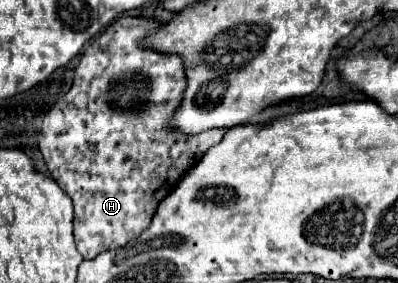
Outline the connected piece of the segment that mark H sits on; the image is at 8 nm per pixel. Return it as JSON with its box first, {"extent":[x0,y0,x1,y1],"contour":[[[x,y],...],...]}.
{"extent":[39,16,227,260],"contour":[[[123,16],[99,34],[81,56],[71,90],[45,114],[39,132],[39,150],[45,164],[49,166],[51,162],[53,180],[73,200],[75,244],[86,260],[135,240],[153,222],[157,206],[179,184],[183,174],[187,174],[211,146],[219,144],[227,132],[225,128],[213,128],[197,136],[187,136],[171,126],[187,88],[187,76],[179,54],[157,52],[143,46],[143,40],[159,26],[161,22],[157,18]]]}

